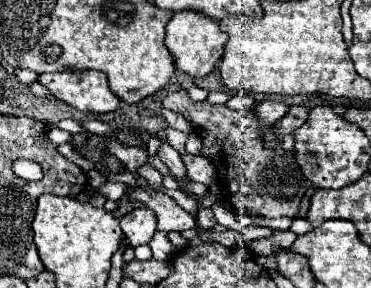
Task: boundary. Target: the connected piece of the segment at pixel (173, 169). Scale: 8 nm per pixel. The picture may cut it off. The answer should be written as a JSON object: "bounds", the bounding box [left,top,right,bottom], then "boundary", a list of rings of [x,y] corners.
{"bounds":[158,142,190,184],"boundary":[[[162,142],[160,150],[158,150],[158,156],[160,156],[160,160],[170,168],[170,174],[172,174],[174,178],[178,178],[178,180],[182,180],[182,182],[186,182],[186,184],[190,182],[190,178],[186,176],[184,166],[182,166],[180,154],[178,154],[168,142]]]}

